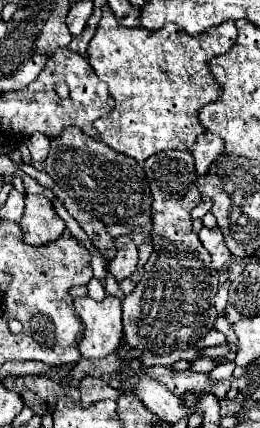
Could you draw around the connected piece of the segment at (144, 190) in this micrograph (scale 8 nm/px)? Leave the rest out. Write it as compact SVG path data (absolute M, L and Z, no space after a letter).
M66 127L60 137L50 141L44 171L62 191L68 193L68 197L72 197L86 213L100 219L104 225L120 223L130 229L142 229L150 223L152 193L144 169L134 159L86 135L80 127Z

